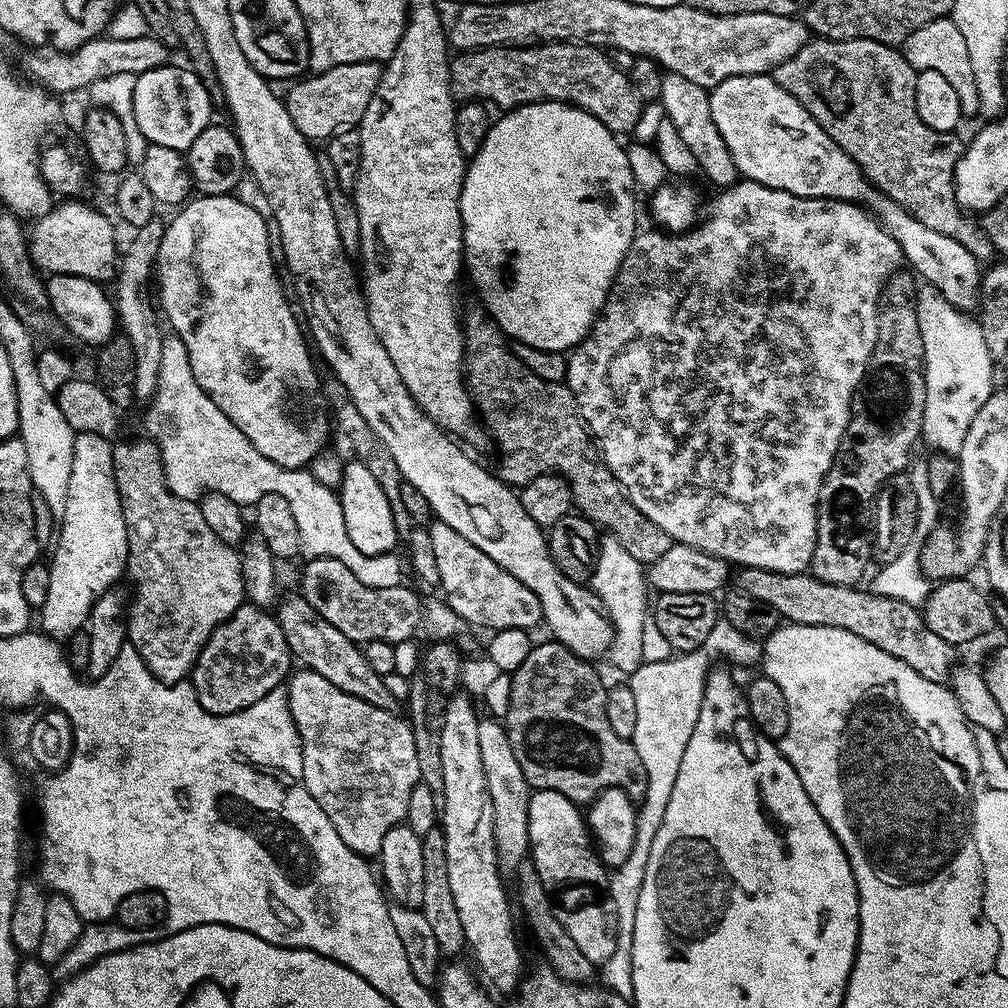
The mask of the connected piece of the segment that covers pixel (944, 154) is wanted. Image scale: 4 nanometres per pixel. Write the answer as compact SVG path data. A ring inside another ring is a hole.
M812 38L792 58L786 58L777 68L772 69L770 75L773 80L778 82L778 86L782 86L782 90L786 90L790 95L796 96L798 102L802 102L802 106L806 106L806 110L814 118L814 122L818 122L818 126L822 126L826 130L826 134L830 134L830 138L834 138L834 142L854 160L856 165L863 170L867 180L879 192L886 194L894 202L898 202L898 206L902 206L910 215L918 218L918 222L922 222L922 226L930 226L930 230L938 230L938 234L946 234L946 238L954 238L954 242L960 242L970 254L974 254L976 260L987 262L988 259L993 258L994 251L990 240L981 228L981 221L975 215L965 212L958 201L956 201L956 164L960 160L962 140L960 144L959 135L951 132L930 130L930 126L926 126L918 118L918 110L914 102L916 73L916 69L910 66L910 62L904 56L903 51L897 50L891 44L874 42L873 40L829 40L827 38Z

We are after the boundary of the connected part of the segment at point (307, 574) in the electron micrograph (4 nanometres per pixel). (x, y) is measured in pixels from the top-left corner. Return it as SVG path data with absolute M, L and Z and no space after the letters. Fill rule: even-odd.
M313 557L300 578L300 594L342 634L359 644L388 641L391 644L413 639L420 628L420 596L407 585L368 587L337 559Z

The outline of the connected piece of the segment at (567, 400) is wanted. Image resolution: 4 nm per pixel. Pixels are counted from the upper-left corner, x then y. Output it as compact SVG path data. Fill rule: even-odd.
M486 310L479 311L472 312L469 316L467 313L466 316L466 356L471 361L466 368L466 380L482 413L483 423L486 428L488 423L489 430L496 435L496 440L500 443L500 479L506 484L523 486L539 476L552 473L563 476L570 486L572 503L579 515L592 521L597 529L603 530L607 535L618 538L618 542L622 542L622 546L626 546L626 550L640 564L647 566L658 562L658 558L662 558L662 554L666 554L666 550L670 550L674 543L670 534L654 526L654 522L650 522L650 518L646 518L642 510L638 510L628 501L623 486L617 482L608 465L604 463L599 447L588 431L588 425L581 420L580 408L567 383L546 382L538 378L534 370L530 370L516 357L515 351L510 347L509 337L504 335L498 321Z

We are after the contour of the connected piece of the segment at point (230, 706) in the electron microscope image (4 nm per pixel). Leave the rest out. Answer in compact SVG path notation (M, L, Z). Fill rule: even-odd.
M251 602L241 604L238 610L234 610L234 614L229 620L223 620L216 627L214 634L210 634L206 646L198 654L196 665L193 666L190 673L190 683L193 691L196 692L196 702L208 712L212 712L216 716L225 716L242 710L246 706L258 702L258 698L277 691L289 679L290 669L293 667L291 664L294 664L293 654L288 649L279 620L275 615L266 612L268 611L263 607Z

